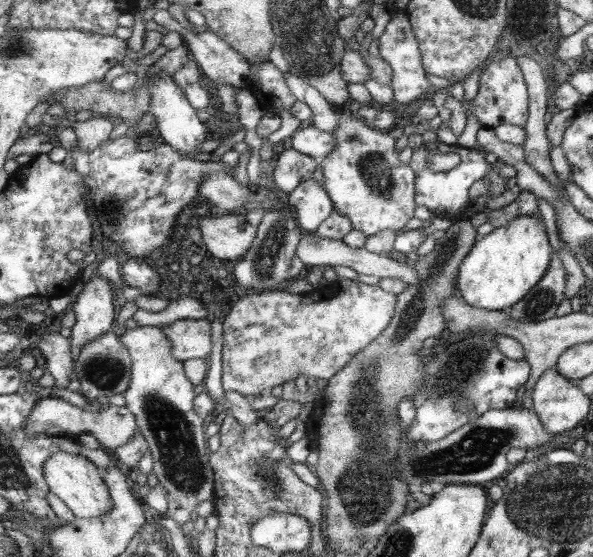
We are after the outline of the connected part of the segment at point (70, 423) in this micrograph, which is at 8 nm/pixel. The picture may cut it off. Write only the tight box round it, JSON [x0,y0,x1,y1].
[25,396,140,453]

